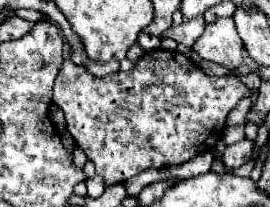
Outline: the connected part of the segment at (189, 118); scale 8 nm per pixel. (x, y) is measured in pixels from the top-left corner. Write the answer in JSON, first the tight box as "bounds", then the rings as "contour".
{"bounds":[54,50,248,186],"contour":[[[170,50],[146,52],[130,72],[116,72],[104,78],[96,78],[84,66],[66,60],[54,82],[54,104],[64,112],[68,132],[88,160],[94,162],[96,174],[104,178],[106,186],[120,184],[148,168],[180,166],[206,150],[214,150],[222,138],[228,112],[248,94],[248,88],[234,76],[206,76],[190,58]]]}

